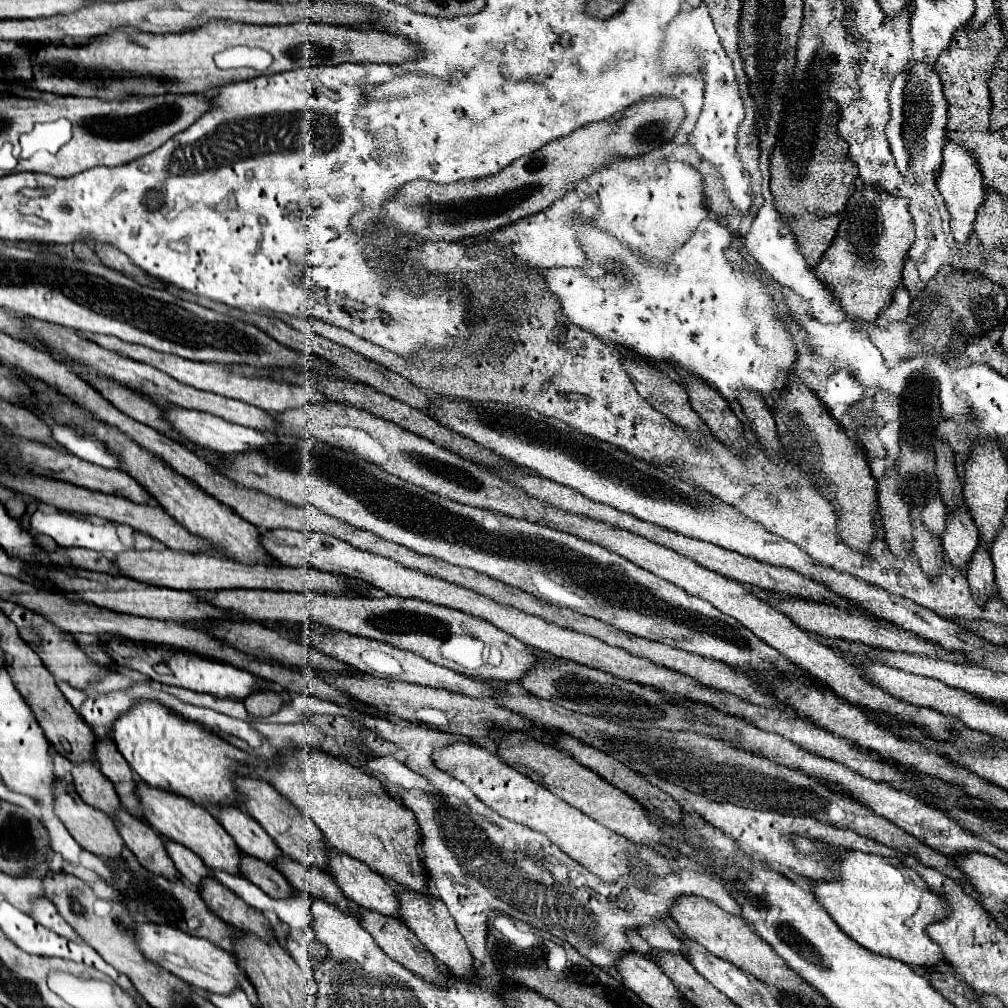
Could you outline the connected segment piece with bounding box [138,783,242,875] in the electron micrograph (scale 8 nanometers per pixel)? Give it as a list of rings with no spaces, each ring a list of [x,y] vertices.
[[[138,783],[140,787],[140,805],[146,821],[166,839],[176,841],[188,849],[192,849],[206,867],[214,871],[224,871],[230,875],[242,875],[240,871],[240,855],[236,841],[226,833],[226,829],[208,813],[208,809],[192,805],[190,801],[184,801],[184,797],[176,797],[174,793],[162,793],[160,789],[152,789],[144,783]]]

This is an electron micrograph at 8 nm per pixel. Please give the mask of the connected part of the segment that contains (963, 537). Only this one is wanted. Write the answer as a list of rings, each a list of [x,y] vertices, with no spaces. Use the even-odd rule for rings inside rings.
[[[968,507],[954,509],[946,519],[946,531],[942,535],[942,549],[952,567],[966,571],[972,553],[978,547],[978,529],[968,513]]]

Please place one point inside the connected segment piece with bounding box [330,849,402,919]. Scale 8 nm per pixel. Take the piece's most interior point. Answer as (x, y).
(368, 889)

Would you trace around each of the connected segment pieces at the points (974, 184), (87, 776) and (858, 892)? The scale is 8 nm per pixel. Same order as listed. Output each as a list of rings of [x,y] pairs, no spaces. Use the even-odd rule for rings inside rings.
[[[948,141],[944,147],[944,161],[940,167],[938,177],[938,191],[944,197],[946,209],[950,211],[950,229],[958,245],[964,245],[968,237],[972,235],[972,225],[978,215],[980,205],[984,203],[984,189],[982,189],[982,177],[978,171],[978,165],[973,155],[964,147]]]
[[[74,765],[72,777],[84,803],[114,817],[114,813],[120,809],[120,801],[112,789],[112,783],[100,773],[98,765]]]
[[[838,851],[838,857],[832,867],[840,869],[842,879],[834,883],[816,881],[814,895],[846,935],[868,951],[904,961],[910,967],[938,969],[948,963],[940,945],[926,933],[928,925],[944,921],[950,915],[950,905],[944,897],[932,893],[920,875],[898,857],[880,857],[862,851]]]

